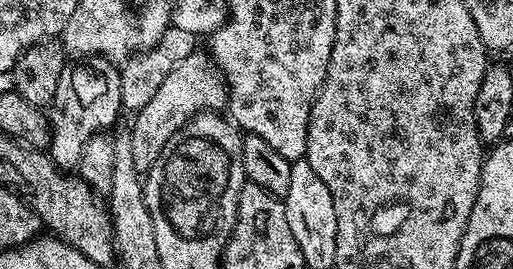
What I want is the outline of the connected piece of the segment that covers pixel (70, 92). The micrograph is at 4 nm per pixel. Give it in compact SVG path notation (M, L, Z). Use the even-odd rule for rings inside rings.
M92 57L77 63L80 63L77 67L69 66L62 77L58 77L58 89L50 104L52 141L46 151L61 169L75 168L80 162L86 141L112 129L108 127L114 126L116 118L122 115L122 89L117 64L103 57Z

